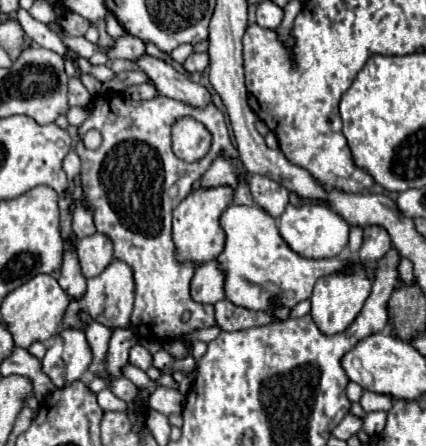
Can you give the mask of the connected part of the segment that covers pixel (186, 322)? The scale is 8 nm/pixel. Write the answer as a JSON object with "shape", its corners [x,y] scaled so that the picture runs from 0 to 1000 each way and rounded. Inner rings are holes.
{"shape":[[[235,211],[216,224],[211,265],[188,283],[188,300],[207,296],[211,287],[235,291],[244,314],[230,336],[202,336],[192,323],[178,327],[178,341],[192,359],[192,404],[202,422],[202,453],[221,471],[221,502],[230,520],[263,538],[268,578],[291,583],[310,596],[315,632],[319,632],[319,650],[315,650],[319,677],[315,677],[315,700],[310,700],[310,726],[319,744],[338,758],[376,758],[376,749],[385,749],[385,758],[423,758],[423,753],[441,753],[455,740],[507,731],[502,686],[455,677],[446,668],[446,628],[460,610],[460,592],[423,587],[413,578],[413,552],[404,538],[404,471],[432,444],[432,435],[451,426],[455,408],[465,408],[469,395],[488,381],[488,368],[498,363],[498,350],[507,350],[507,341],[526,336],[535,341],[535,354],[554,350],[554,336],[535,309],[526,256],[502,233],[493,233],[484,247],[460,247],[460,242],[441,242],[441,233],[423,233],[418,224],[385,220],[385,215],[315,229],[300,215]],[[418,265],[455,265],[460,274],[479,278],[484,291],[498,300],[498,327],[479,354],[460,363],[432,363],[418,350],[408,350],[404,283],[413,278]]]}

